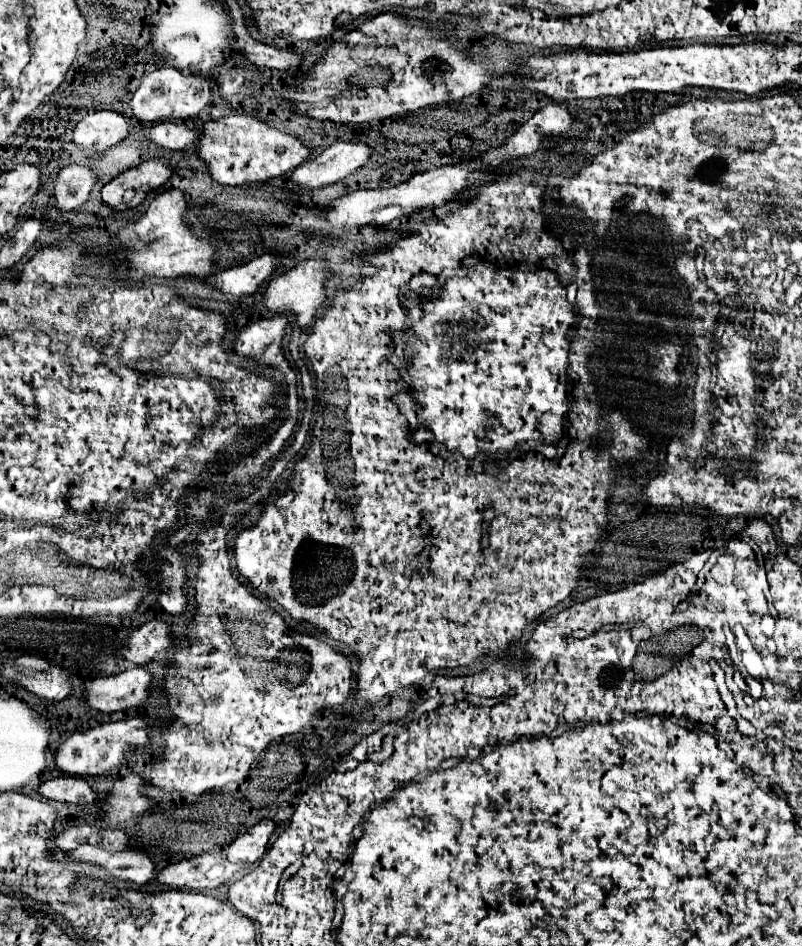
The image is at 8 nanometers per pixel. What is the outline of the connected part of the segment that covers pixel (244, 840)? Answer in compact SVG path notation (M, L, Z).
M260 820L252 828L248 828L244 834L240 834L230 846L226 858L234 864L254 864L258 862L266 850L268 850L268 840L274 832L274 822L272 820Z

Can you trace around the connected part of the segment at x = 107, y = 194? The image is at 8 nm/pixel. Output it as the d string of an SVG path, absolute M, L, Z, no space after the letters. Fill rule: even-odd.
M148 160L102 188L102 202L114 210L136 208L146 196L172 176L172 168L160 160Z

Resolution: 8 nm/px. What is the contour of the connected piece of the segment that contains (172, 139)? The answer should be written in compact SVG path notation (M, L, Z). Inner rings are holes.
M160 122L146 132L146 138L158 148L174 152L174 150L184 150L190 144L196 146L196 142L200 140L200 130L188 130L188 126L184 124Z

